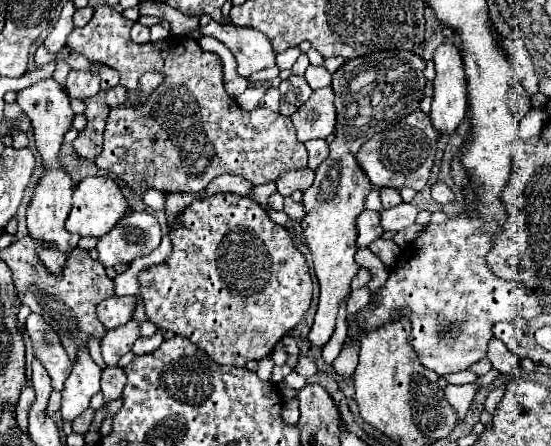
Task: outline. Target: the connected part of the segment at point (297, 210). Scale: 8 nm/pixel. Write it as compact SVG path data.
M286 197L283 210L289 217L297 221L301 221L303 216L305 216L305 209L303 208L302 203L293 201L291 197Z

